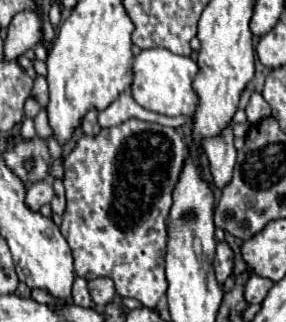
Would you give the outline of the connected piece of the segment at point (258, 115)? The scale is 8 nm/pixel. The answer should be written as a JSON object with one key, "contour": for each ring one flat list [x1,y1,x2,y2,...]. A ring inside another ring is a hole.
{"contour":[[252,92,252,98,250,98,248,106,246,106,246,116,248,116,250,124,258,124,260,120,270,116,270,104,260,94]]}

